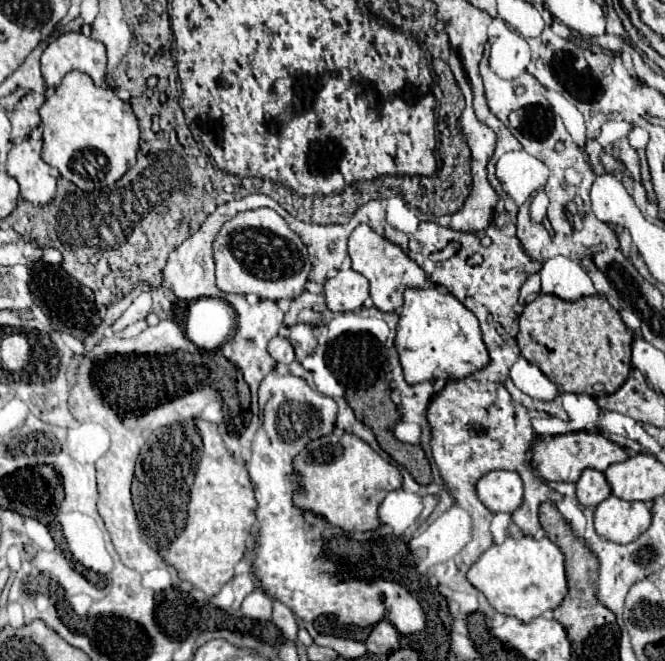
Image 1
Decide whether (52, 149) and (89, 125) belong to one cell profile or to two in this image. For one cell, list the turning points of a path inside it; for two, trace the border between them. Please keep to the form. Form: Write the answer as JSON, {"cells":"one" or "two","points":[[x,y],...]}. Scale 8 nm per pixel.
{"cells":"one","points":[[72,139]]}

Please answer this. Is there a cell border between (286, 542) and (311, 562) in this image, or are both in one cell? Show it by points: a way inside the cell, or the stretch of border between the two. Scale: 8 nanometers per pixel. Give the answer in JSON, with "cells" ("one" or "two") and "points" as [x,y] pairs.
{"cells":"one","points":[[299,555]]}

